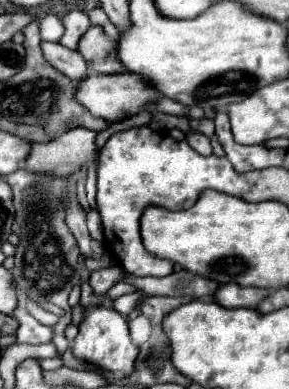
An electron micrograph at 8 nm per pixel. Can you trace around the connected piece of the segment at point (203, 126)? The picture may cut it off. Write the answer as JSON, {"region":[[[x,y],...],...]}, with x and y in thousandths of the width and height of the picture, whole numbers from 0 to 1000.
{"region":[[[661,306],[654,316],[661,316],[661,326],[668,326],[675,337],[689,337],[689,342],[702,342],[702,347],[716,347],[716,352],[737,352],[737,337],[744,337],[737,306]]]}

